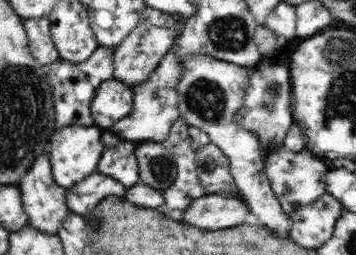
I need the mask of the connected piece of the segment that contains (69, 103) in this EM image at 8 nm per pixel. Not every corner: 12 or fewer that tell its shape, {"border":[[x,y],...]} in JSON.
{"border":[[113,48],[50,63],[57,128],[95,126],[91,101],[113,80]]}

